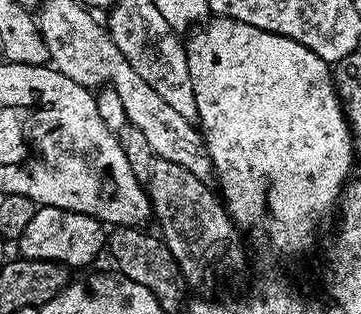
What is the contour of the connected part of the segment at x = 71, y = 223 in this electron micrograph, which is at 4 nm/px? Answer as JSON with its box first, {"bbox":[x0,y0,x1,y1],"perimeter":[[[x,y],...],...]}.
{"bbox":[17,207,105,270],"perimeter":[[[40,207],[33,220],[17,241],[18,255],[25,260],[44,260],[63,264],[68,270],[83,268],[91,264],[105,248],[105,226],[92,216],[73,210]]]}

